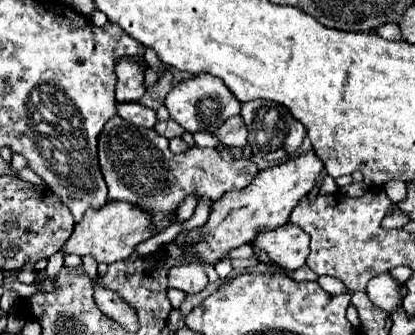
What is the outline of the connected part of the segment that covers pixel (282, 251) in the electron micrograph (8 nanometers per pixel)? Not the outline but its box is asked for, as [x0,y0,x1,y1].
[253,225,309,271]

